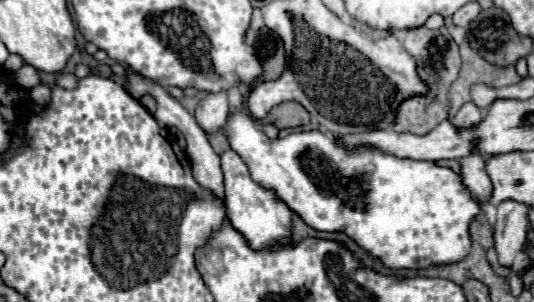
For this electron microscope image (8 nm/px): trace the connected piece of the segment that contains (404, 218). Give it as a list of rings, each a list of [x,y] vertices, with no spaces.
[[[242,111],[230,113],[222,131],[230,147],[248,165],[250,177],[256,183],[274,189],[276,195],[310,227],[318,231],[344,231],[368,253],[380,257],[386,267],[426,269],[434,263],[460,261],[470,251],[468,225],[480,213],[480,205],[466,191],[460,175],[448,167],[438,167],[432,161],[400,159],[368,147],[346,151],[332,143],[332,135],[320,131],[300,131],[268,139],[258,123]]]

